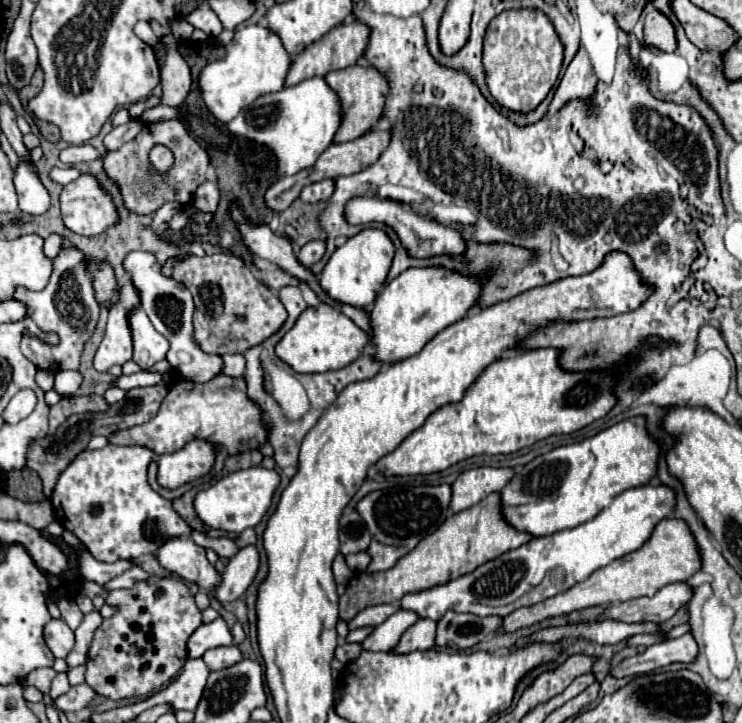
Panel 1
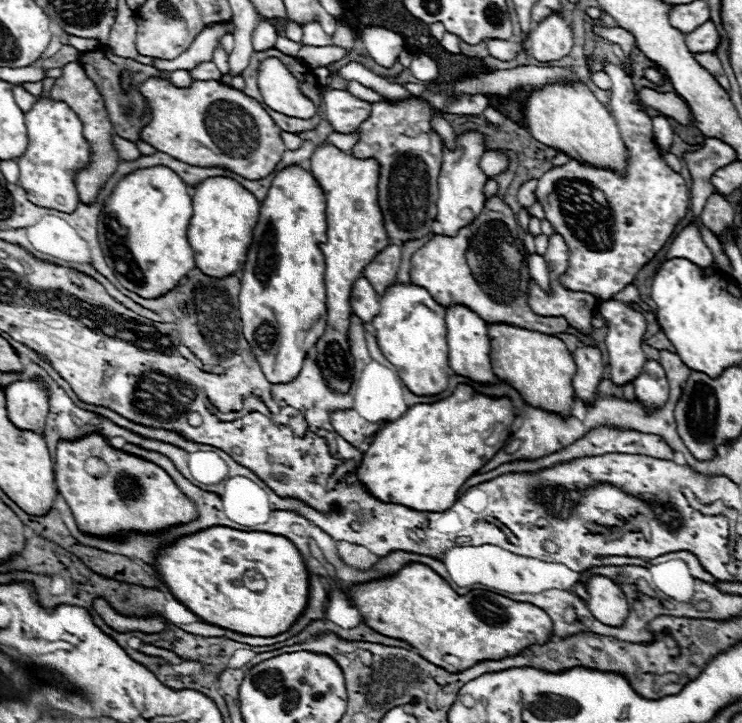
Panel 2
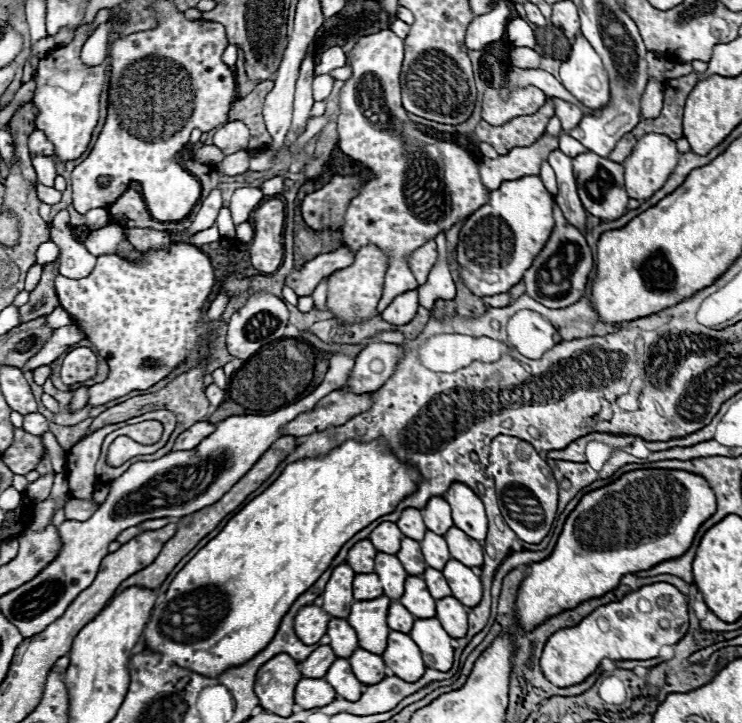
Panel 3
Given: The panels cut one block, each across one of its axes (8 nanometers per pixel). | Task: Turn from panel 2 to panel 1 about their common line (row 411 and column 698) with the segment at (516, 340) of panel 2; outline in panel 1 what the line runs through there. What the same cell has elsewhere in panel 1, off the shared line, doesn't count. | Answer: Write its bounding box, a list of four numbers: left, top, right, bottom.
[502,518,702,632]

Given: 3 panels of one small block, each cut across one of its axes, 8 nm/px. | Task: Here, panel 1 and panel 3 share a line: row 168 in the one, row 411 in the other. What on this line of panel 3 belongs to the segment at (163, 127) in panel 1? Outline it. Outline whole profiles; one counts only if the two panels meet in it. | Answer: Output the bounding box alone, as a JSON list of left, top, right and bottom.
[84,368,210,482]

